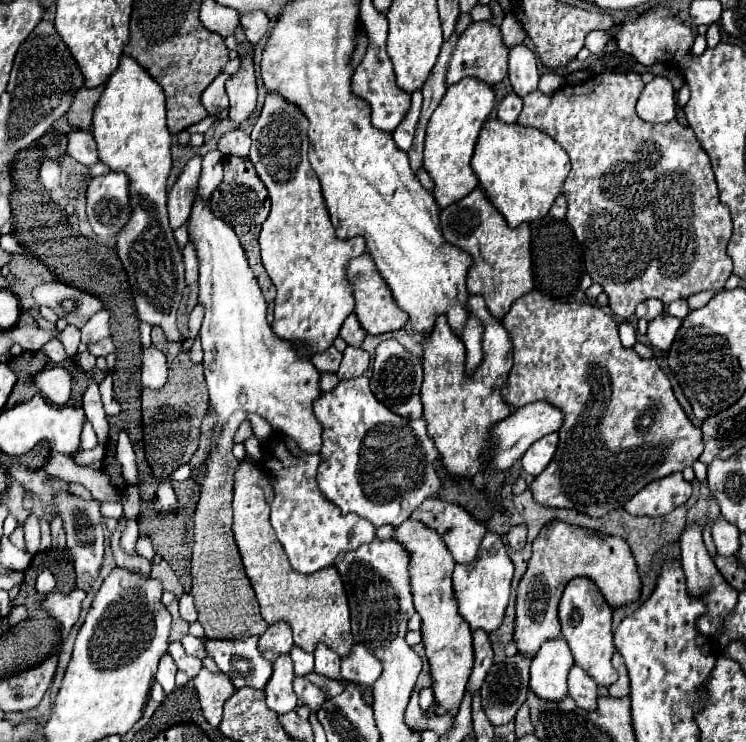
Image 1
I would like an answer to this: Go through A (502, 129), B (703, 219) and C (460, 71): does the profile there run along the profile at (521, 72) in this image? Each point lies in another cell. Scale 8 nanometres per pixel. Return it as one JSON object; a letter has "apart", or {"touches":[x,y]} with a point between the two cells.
{"A":"apart","B":{"touches":[530,93]},"C":{"touches":[507,63]}}

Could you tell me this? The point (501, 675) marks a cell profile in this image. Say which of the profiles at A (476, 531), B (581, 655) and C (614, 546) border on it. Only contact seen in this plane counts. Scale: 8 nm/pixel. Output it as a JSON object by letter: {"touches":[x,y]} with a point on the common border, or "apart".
{"A":"apart","B":"apart","C":{"touches":[524,653]}}

